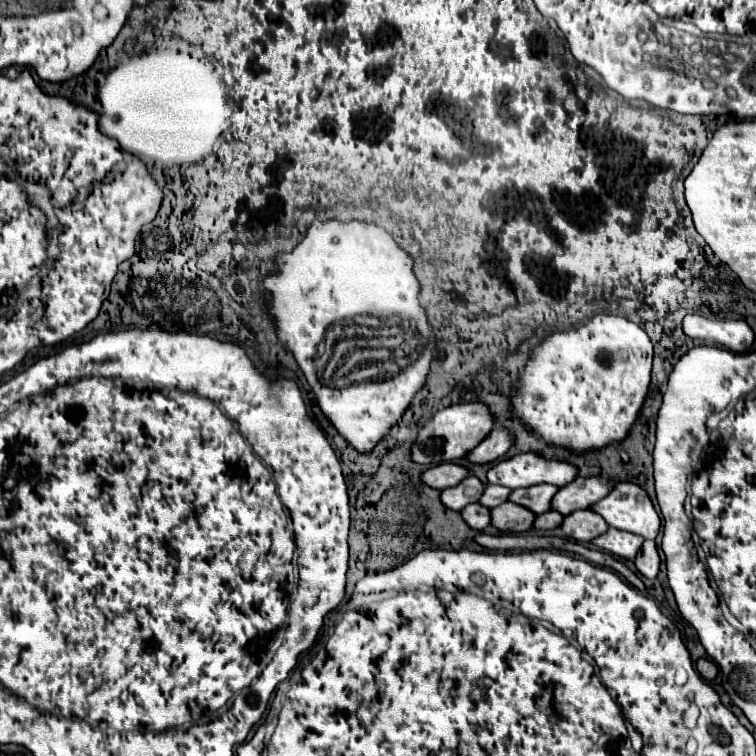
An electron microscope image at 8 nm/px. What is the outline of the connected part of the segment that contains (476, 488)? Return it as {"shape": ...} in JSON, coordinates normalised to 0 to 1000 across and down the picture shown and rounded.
{"shape":[[[618,631],[607,642],[586,647],[583,663],[586,663],[586,668],[591,673],[610,676],[612,671],[618,671],[623,665],[631,665],[636,660],[636,655],[639,655],[639,647],[642,647],[642,642],[631,631]]]}

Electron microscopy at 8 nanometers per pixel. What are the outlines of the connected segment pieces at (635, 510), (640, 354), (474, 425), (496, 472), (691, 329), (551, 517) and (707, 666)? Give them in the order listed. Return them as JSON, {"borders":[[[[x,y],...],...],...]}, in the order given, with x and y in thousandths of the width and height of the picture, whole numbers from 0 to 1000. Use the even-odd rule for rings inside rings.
{"borders":[[[[816,639],[813,647],[782,668],[782,673],[798,681],[806,697],[835,702],[853,713],[866,713],[874,697],[874,687],[856,649],[840,639]]],[[[792,414],[766,435],[729,440],[705,464],[705,472],[689,496],[689,509],[679,520],[681,552],[694,557],[721,583],[747,589],[761,599],[816,589],[827,581],[853,530],[861,501],[861,478],[864,454],[843,427],[829,425],[827,419]]],[[[615,533],[597,536],[575,546],[575,552],[554,570],[554,578],[546,589],[546,610],[557,615],[583,612],[583,610],[604,610],[612,607],[620,597],[626,597],[657,562],[655,546],[642,533]]],[[[689,599],[676,607],[660,610],[655,618],[644,623],[647,639],[665,644],[705,644],[713,639],[729,642],[750,642],[766,628],[766,620],[753,610],[726,607],[716,599]]],[[[909,417],[903,422],[903,438],[919,451],[940,451],[954,459],[985,467],[999,454],[999,440],[983,422],[935,422],[927,417]]],[[[724,676],[718,681],[710,681],[708,700],[734,700],[745,692],[745,681],[737,676]]],[[[927,869],[925,874],[922,874],[922,888],[925,888],[925,893],[930,896],[930,898],[946,898],[946,893],[948,893],[948,880],[940,874],[940,872],[935,872],[935,869]]]]}

